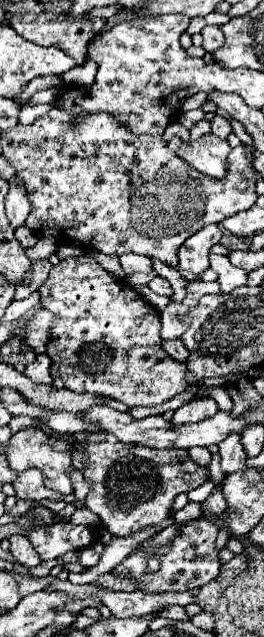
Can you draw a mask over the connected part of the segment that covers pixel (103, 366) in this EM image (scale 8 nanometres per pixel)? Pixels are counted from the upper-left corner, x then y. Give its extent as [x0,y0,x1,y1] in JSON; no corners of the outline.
[40,256,188,406]

